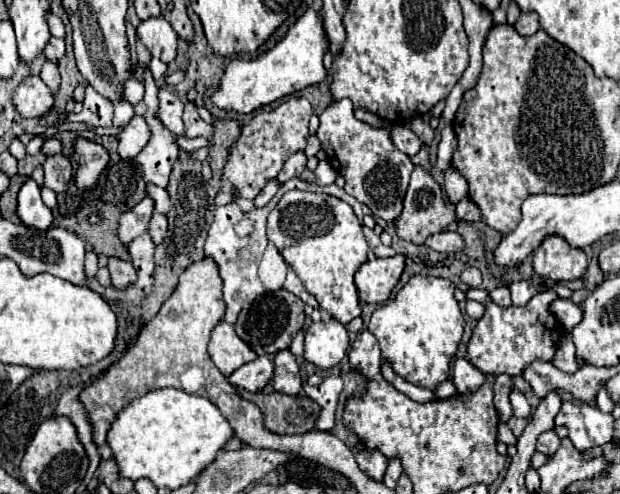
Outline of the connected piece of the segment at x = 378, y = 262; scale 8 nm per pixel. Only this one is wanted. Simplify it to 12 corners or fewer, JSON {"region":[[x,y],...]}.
{"region":[[402,254],[370,256],[354,276],[360,300],[386,302],[402,276]]}

